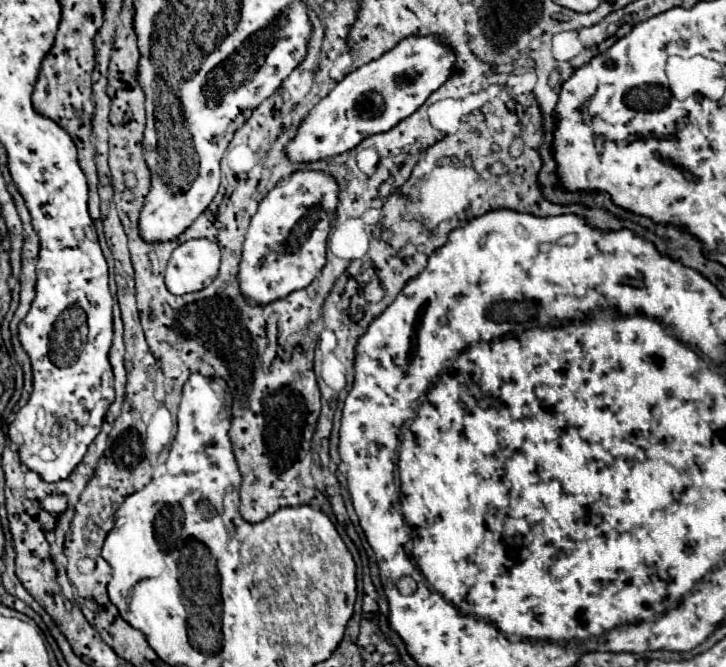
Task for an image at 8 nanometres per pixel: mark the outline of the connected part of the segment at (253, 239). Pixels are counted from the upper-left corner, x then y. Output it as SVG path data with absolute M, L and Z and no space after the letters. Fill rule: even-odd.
M300 170L300 172L294 172L290 180L286 180L284 184L278 184L260 202L258 212L252 216L252 222L244 240L240 270L238 270L240 294L258 306L266 306L274 300L286 298L294 290L306 288L326 264L326 240L330 232L330 220L336 212L336 204L338 204L338 184L328 174L314 172L314 170L304 170L304 172Z

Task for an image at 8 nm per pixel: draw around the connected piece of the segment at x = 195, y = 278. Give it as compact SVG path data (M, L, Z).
M198 238L180 244L166 268L166 288L172 294L188 294L212 284L220 266L218 244Z

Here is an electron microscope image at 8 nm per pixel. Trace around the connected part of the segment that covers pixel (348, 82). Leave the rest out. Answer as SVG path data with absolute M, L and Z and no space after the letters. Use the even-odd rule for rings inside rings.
M410 36L382 58L348 74L300 122L296 136L284 146L292 162L316 162L356 148L364 138L388 132L416 112L438 90L454 68L454 54L434 36Z

